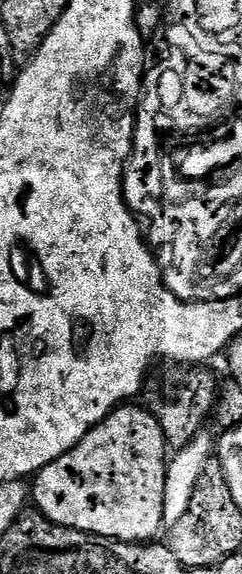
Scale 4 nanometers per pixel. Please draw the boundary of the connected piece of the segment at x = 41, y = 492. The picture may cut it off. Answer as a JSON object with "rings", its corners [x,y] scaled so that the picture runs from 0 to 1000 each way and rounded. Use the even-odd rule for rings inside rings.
{"rings":[[[504,704],[479,714],[463,714],[426,733],[401,742],[384,742],[360,753],[360,760],[343,760],[343,767],[326,767],[318,777],[298,777],[260,794],[244,794],[211,808],[194,808],[178,817],[153,821],[128,840],[128,875],[149,887],[169,890],[182,902],[207,902],[227,913],[273,916],[277,920],[310,920],[326,927],[360,927],[393,934],[426,934],[430,937],[488,937],[500,944],[579,944],[612,946],[678,918],[678,840],[690,814],[690,772],[682,754],[657,739],[657,732],[632,723],[628,714],[595,706],[550,707],[566,704]]]}

